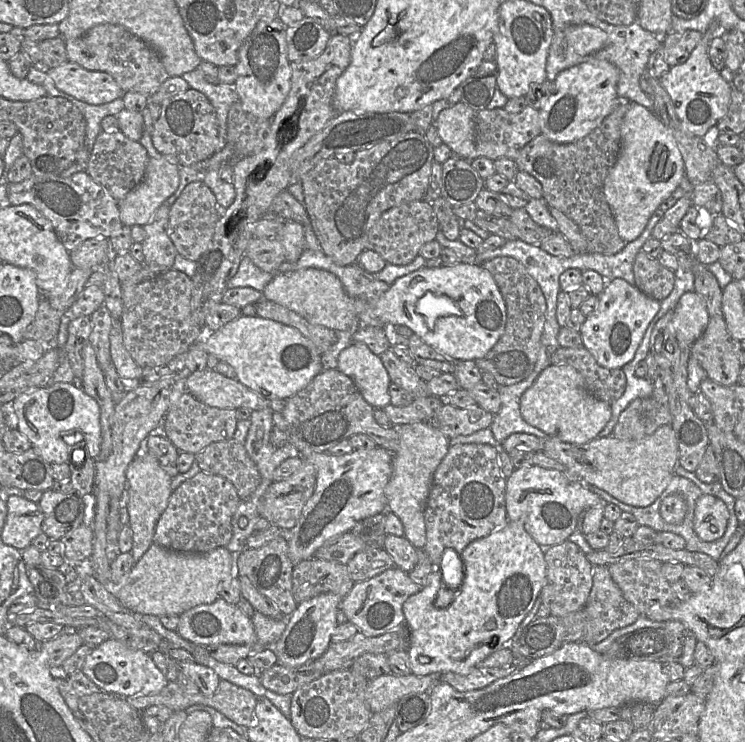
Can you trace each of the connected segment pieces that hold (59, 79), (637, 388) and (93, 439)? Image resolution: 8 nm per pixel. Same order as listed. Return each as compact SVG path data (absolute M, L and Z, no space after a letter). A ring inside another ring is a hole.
M66 61L47 73L57 89L90 105L109 103L124 93L108 73L89 71L74 62Z
M653 329L646 330L634 358L621 368L626 375L626 388L623 395L611 404L611 418L600 431L598 437L602 438L612 435L620 414L632 401L639 398L651 397L653 393L653 382L646 378L637 377L635 375L635 368L640 361L645 360L649 352L652 331Z
M54 383L27 391L15 398L11 404L3 406L4 410L7 409L7 427L17 428L31 442L34 452L49 464L68 464L75 450L83 450L85 456L92 459L100 454L100 407L79 386ZM74 432L82 433L83 439L74 445L67 444L64 436Z

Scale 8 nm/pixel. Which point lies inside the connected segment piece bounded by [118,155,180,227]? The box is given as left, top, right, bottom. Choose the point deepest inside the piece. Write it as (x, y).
(161, 180)

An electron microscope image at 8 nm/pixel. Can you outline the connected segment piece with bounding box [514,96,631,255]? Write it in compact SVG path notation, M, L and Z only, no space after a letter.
M618 96L608 116L585 137L570 143L556 143L540 134L528 142L514 159L519 171L527 172L540 182L543 189L542 198L545 199L548 205L564 213L579 227L587 242L588 253L613 255L620 252L627 244L618 234L613 214L605 199L604 181L619 156L621 124L630 104L631 101L628 98Z

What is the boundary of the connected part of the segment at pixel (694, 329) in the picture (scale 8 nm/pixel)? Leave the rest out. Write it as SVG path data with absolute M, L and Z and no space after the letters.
M695 291L684 293L673 309L671 320L679 347L691 347L705 331L709 319L700 295Z

